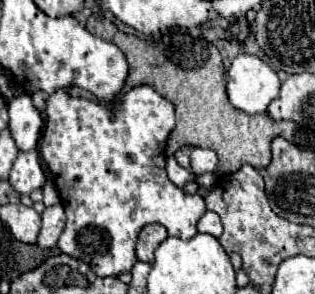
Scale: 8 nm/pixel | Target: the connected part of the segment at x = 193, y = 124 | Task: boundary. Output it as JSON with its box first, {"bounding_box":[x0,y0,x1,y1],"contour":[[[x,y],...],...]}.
{"bounding_box":[87,19,297,175],"contour":[[[87,19],[87,29],[101,35],[105,41],[115,43],[127,57],[129,63],[129,77],[125,81],[123,91],[149,85],[157,93],[161,93],[167,101],[175,107],[177,125],[167,139],[167,155],[173,155],[177,149],[185,145],[207,147],[213,149],[219,157],[217,171],[221,175],[229,175],[241,165],[251,165],[255,169],[265,169],[271,161],[271,141],[275,137],[285,137],[293,141],[297,125],[293,121],[273,121],[267,113],[263,115],[247,115],[235,109],[225,93],[225,79],[223,79],[223,63],[219,51],[201,37],[191,37],[187,33],[179,35],[179,65],[173,65],[153,43],[139,39],[135,35],[121,33],[109,21],[95,21]]]}

